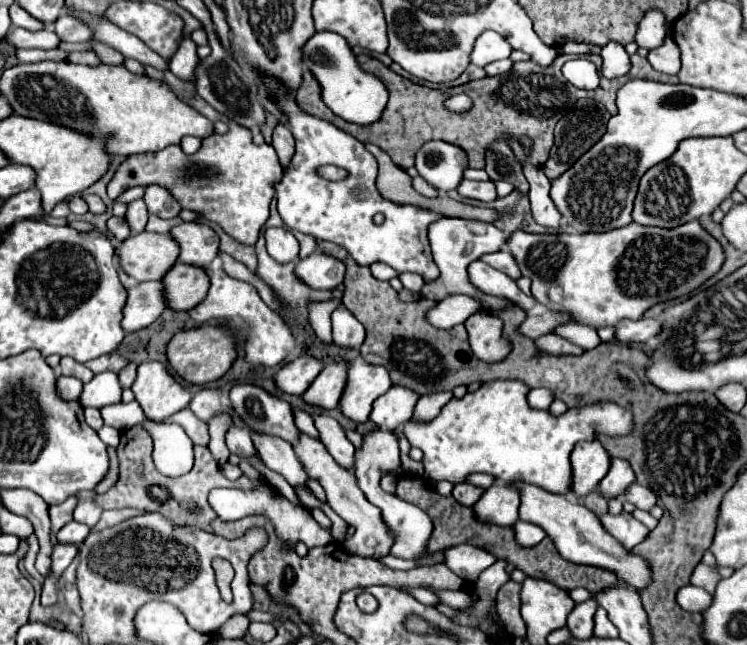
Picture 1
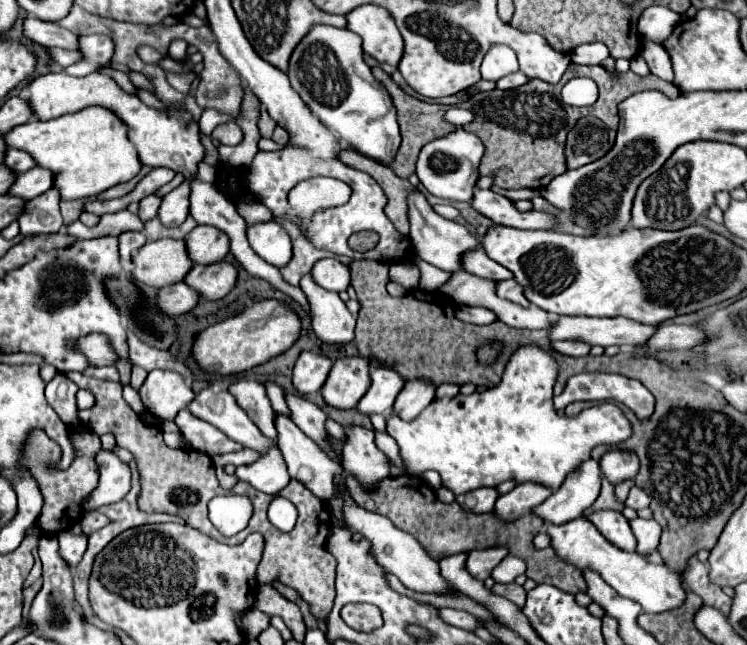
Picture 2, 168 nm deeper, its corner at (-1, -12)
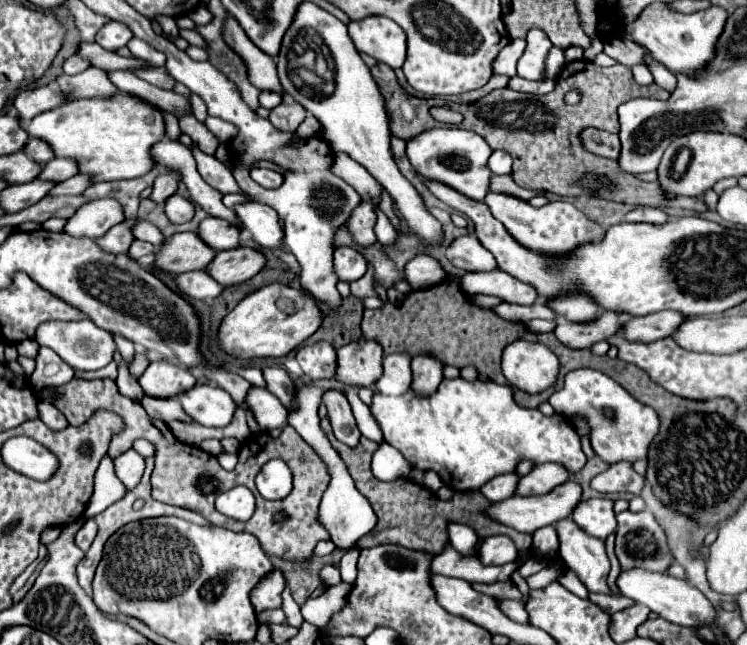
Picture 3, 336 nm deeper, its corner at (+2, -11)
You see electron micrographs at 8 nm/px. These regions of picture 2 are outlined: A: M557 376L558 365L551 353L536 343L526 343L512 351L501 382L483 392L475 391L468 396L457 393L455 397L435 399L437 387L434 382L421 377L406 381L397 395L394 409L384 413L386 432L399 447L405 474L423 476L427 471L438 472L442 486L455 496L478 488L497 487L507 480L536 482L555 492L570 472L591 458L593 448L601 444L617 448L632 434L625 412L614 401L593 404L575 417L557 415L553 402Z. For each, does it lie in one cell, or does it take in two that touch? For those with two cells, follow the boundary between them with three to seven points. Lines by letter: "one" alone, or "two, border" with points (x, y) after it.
A: two, border (434, 399), (414, 419), (404, 420), (394, 409)

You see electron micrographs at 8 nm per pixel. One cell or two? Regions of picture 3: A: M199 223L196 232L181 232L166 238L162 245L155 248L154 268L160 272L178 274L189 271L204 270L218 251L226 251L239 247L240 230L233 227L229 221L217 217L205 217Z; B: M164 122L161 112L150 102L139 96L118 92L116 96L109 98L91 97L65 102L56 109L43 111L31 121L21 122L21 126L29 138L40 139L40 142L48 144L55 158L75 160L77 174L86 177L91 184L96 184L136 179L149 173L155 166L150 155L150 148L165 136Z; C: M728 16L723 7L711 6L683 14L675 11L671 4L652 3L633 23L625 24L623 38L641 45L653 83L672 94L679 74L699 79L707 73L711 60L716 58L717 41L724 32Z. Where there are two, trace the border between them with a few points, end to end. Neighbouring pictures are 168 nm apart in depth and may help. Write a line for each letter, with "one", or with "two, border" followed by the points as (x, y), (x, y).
A: two, border (195, 232), (205, 243), (215, 252)
B: one
C: two, border (641, 46), (659, 60), (677, 75)

